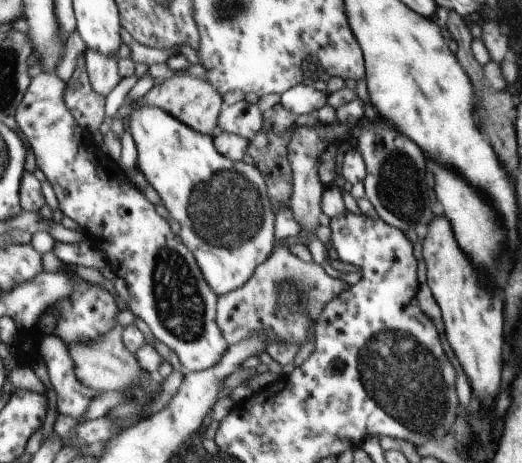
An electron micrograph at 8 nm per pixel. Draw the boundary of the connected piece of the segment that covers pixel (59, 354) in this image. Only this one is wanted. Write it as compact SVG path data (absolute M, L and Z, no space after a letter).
M50 336L48 350L41 352L50 368L51 384L57 394L57 408L62 414L72 418L82 418L92 404L92 398L100 394L99 390L88 388L74 374L74 360L68 352L68 346L62 338Z

